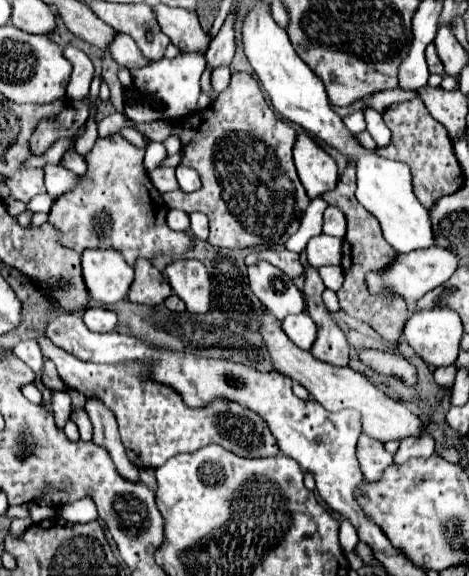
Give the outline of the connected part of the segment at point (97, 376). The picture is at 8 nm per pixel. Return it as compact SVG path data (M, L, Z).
M39 336L37 342L41 352L55 362L59 376L67 386L77 388L85 396L101 398L107 408L115 412L127 458L137 468L159 468L177 452L193 452L207 444L219 444L243 458L269 458L279 454L279 446L267 422L253 410L247 410L247 406L239 406L239 402L215 398L215 402L203 408L191 408L173 388L149 380L149 366L145 362L123 362L119 366L81 362L57 348L47 336Z

